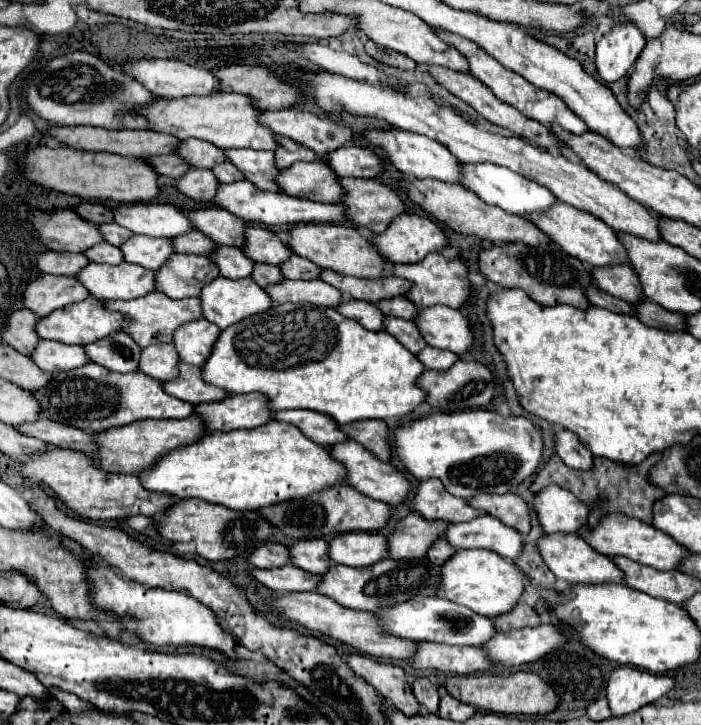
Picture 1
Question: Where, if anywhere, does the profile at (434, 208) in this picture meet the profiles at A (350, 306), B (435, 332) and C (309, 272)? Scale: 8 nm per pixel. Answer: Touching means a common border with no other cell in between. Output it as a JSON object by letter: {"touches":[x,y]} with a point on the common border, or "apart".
{"A":"apart","B":"apart","C":"apart"}

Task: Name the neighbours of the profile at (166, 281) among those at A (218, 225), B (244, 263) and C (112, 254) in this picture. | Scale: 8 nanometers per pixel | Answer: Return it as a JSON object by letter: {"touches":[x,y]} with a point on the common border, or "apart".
{"A":"apart","B":{"touches":[216,264]},"C":"apart"}

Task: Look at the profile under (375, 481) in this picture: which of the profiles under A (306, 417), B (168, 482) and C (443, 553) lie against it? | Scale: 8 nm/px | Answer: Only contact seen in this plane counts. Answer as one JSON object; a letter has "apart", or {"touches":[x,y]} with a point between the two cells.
{"A":{"touches":[340,442]},"B":{"touches":[341,463]},"C":"apart"}

